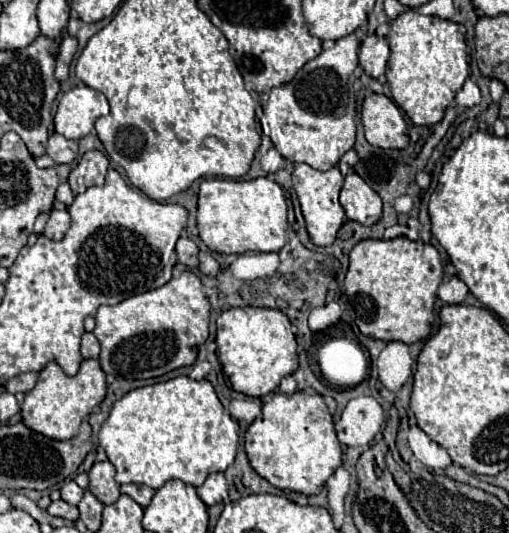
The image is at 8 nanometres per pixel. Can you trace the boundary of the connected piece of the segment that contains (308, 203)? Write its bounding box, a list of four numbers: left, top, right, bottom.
[293,164,343,246]

